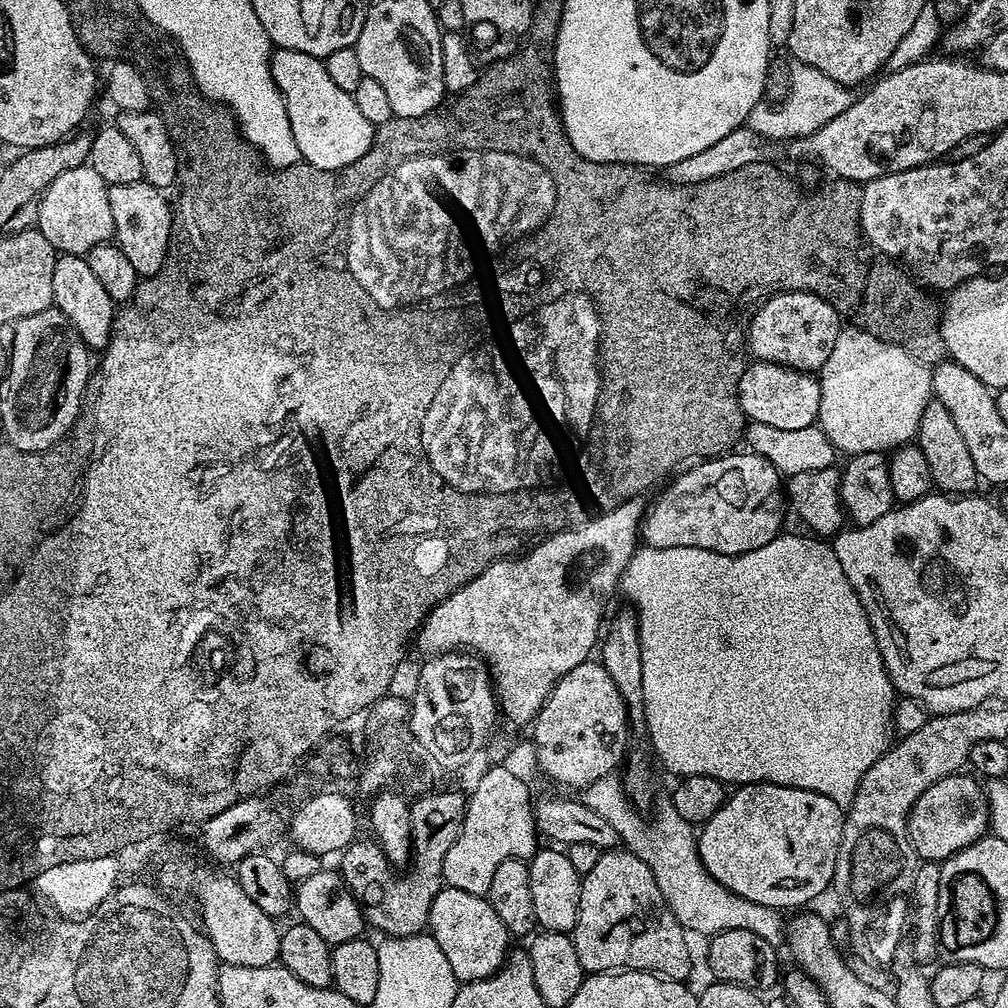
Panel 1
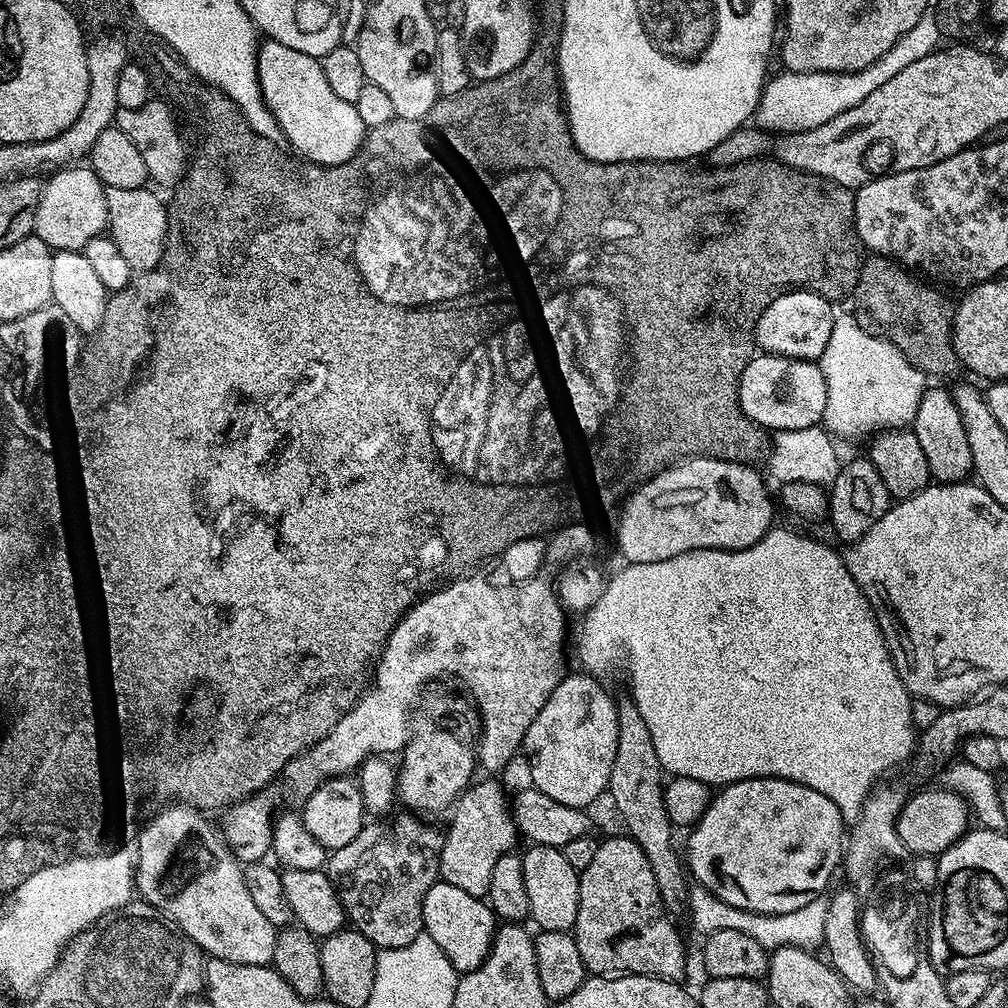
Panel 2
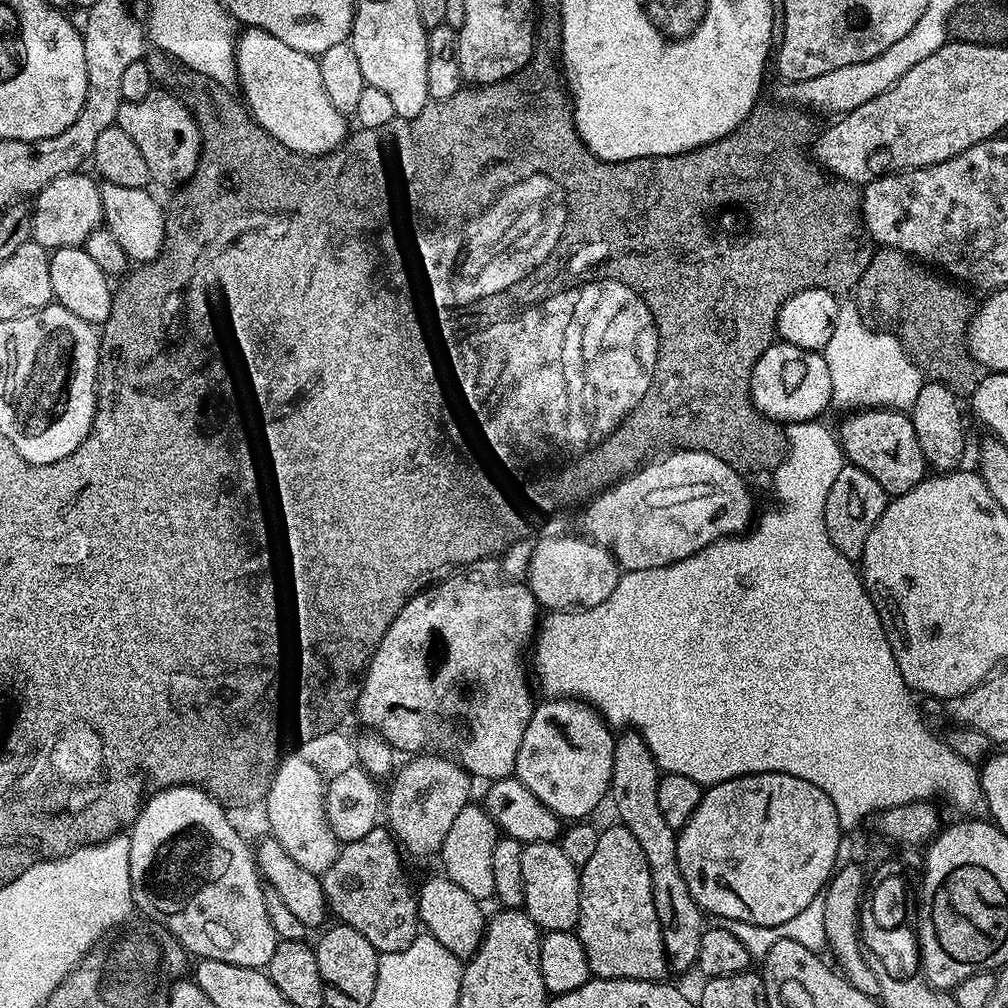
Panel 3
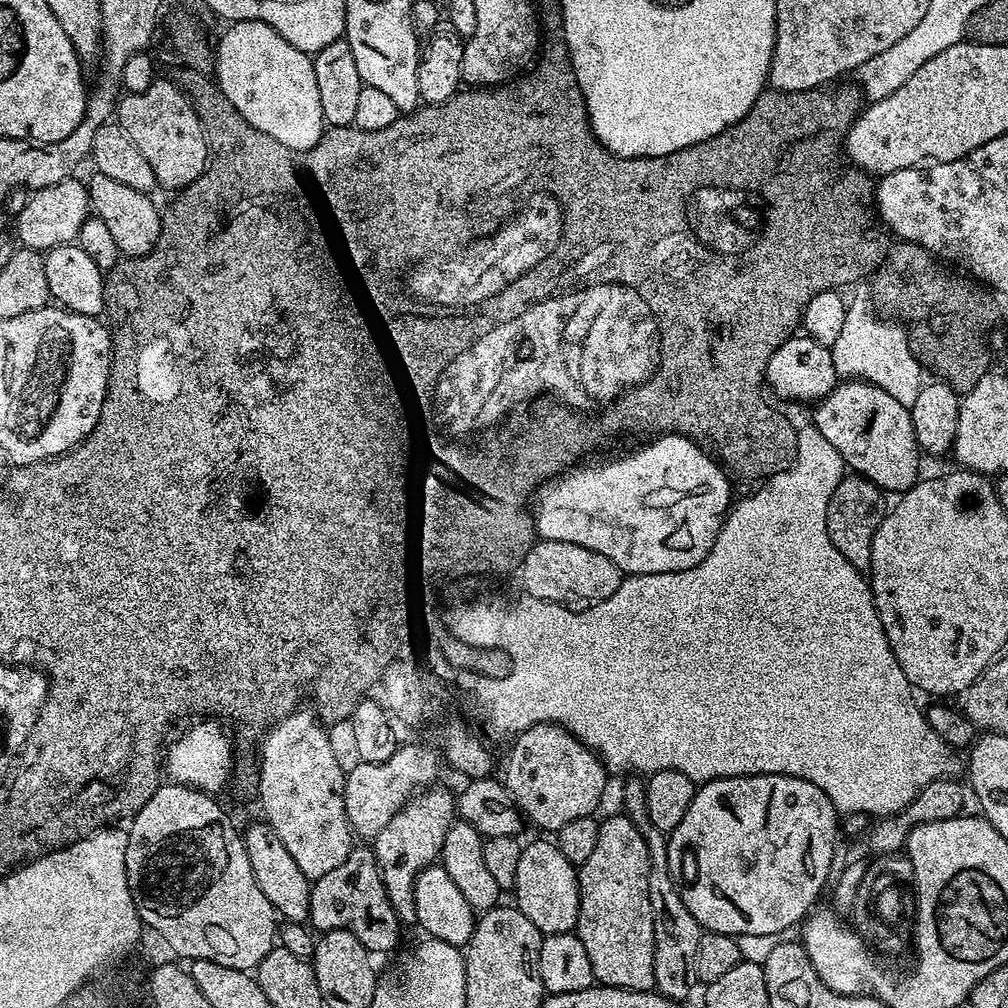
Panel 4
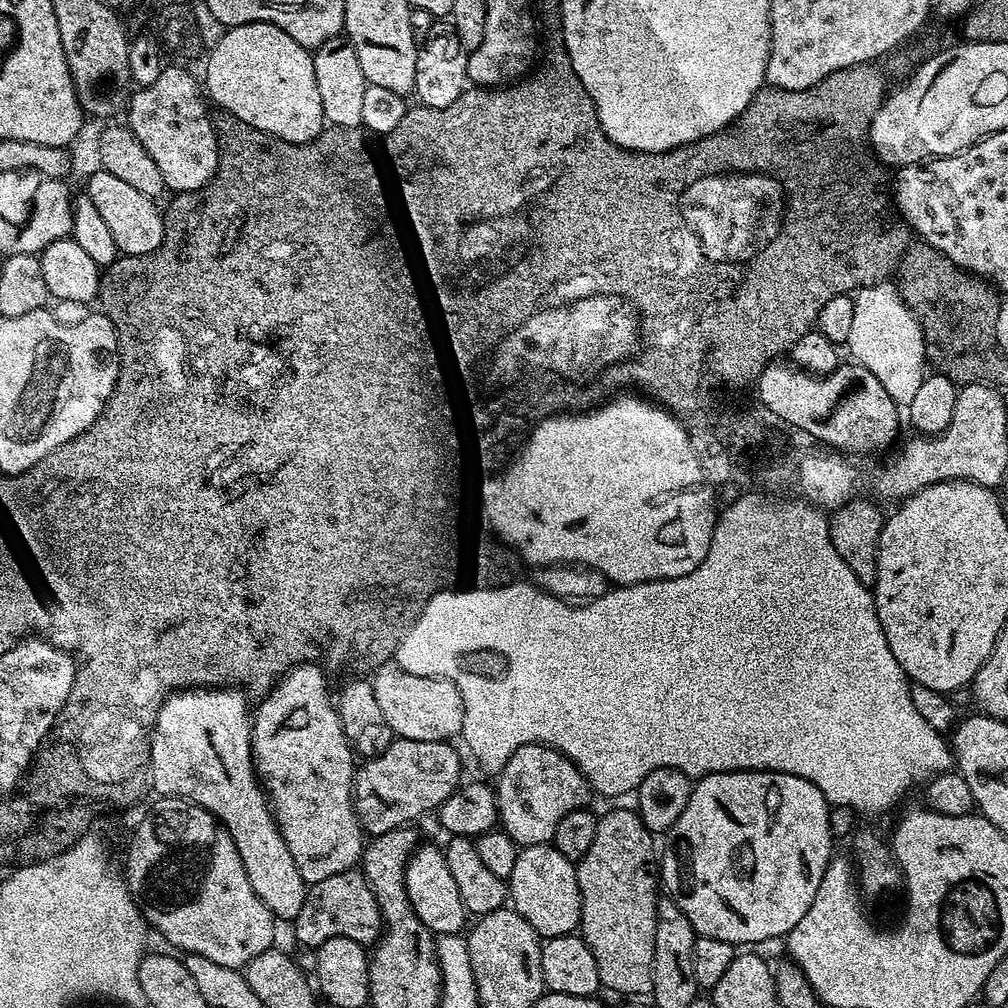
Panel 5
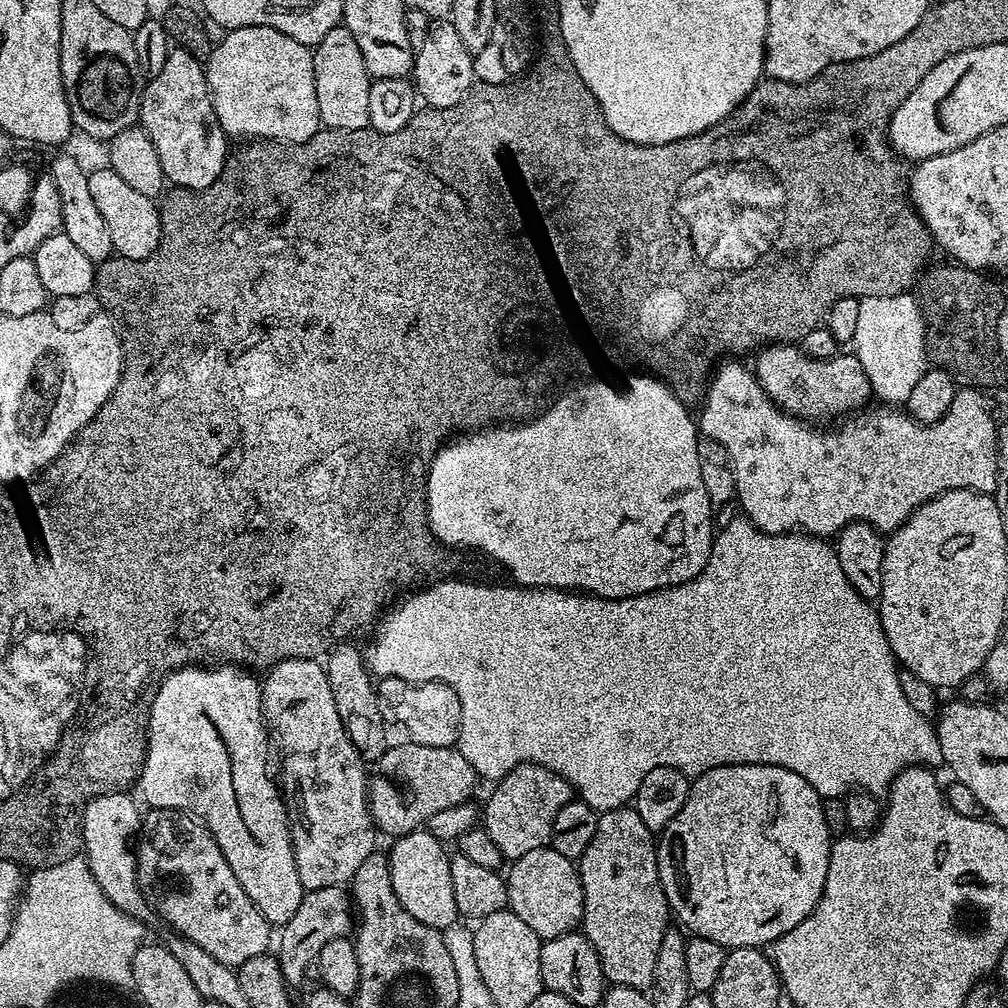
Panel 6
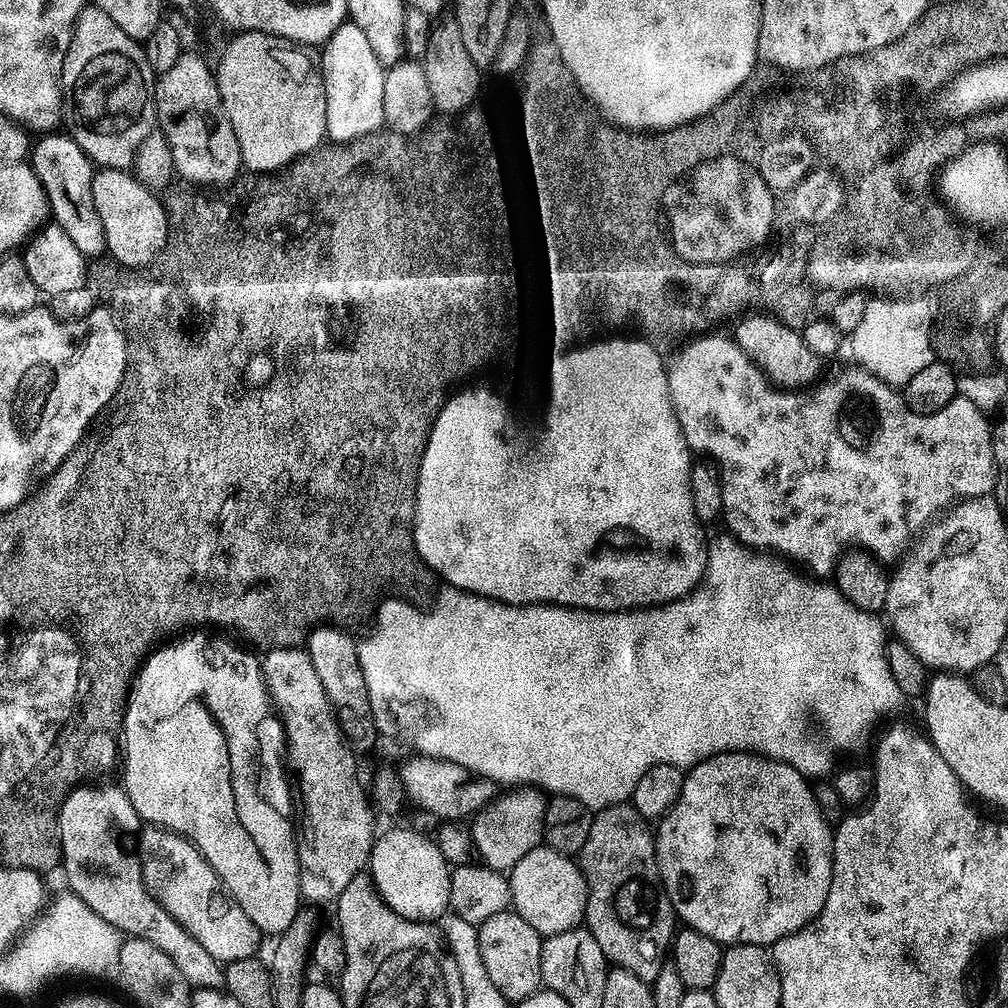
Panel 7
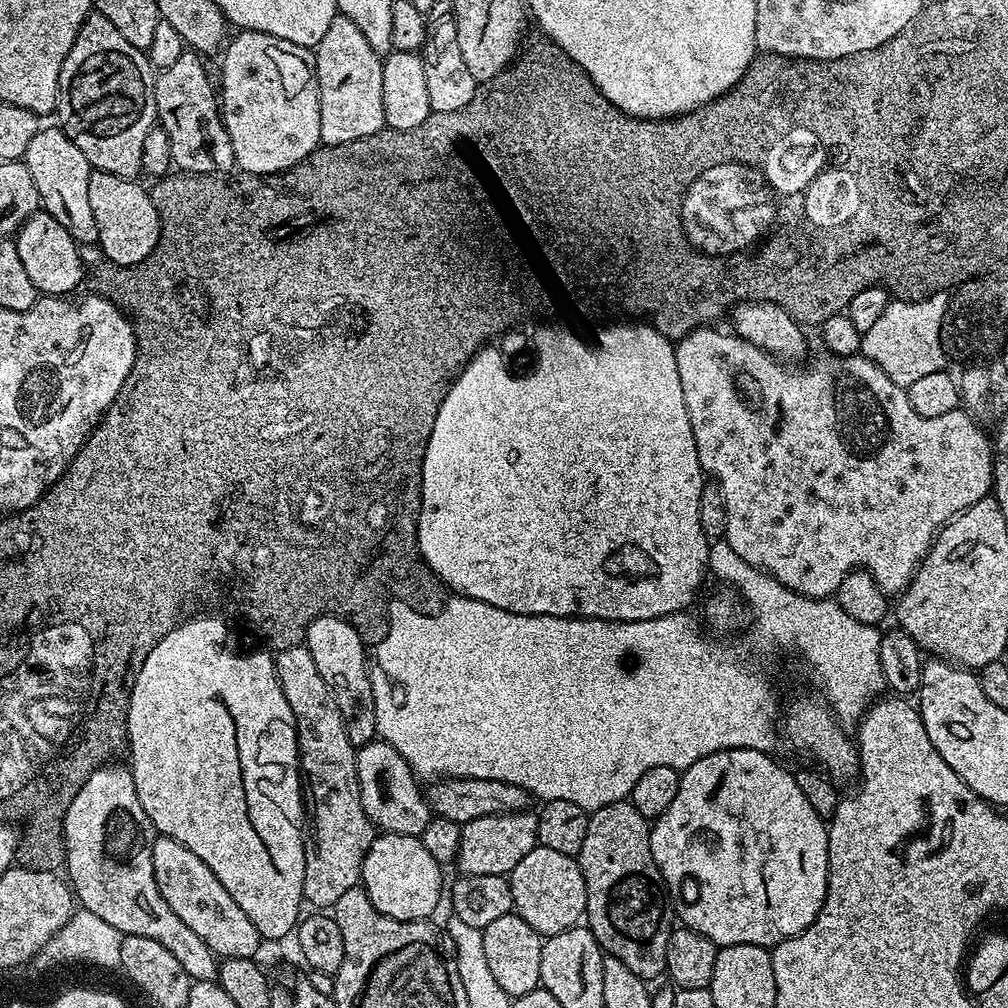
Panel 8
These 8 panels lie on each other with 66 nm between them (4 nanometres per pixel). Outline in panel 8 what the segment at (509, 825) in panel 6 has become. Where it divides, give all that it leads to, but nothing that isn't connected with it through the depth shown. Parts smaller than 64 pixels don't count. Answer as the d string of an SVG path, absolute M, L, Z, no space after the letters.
M530 811L499 812L482 818L474 818L469 824L463 825L460 829L460 849L454 861L455 867L460 867L459 871L465 876L490 874L491 876L507 877L514 870L514 866L518 866L518 862L522 862L522 858L526 858L526 854L530 854L530 850L538 847L536 839L537 813Z

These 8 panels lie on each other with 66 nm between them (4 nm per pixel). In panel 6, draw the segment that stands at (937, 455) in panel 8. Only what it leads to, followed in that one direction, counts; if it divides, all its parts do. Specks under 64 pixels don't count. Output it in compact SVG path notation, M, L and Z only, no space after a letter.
M724 362L719 365L721 368L713 374L712 381L709 382L708 389L704 392L704 405L700 408L698 428L703 435L705 432L718 447L724 448L729 462L732 463L732 476L736 479L736 496L740 499L741 510L744 511L741 513L764 532L787 534L793 530L799 530L821 538L832 538L852 521L860 520L863 524L872 524L882 534L891 534L908 521L915 508L920 508L925 502L934 499L935 496L942 495L943 492L969 488L971 492L995 493L996 479L998 478L998 458L996 457L998 420L994 412L988 409L987 402L980 397L983 395L977 389L967 386L961 387L954 394L954 402L950 402L950 410L946 410L946 414L932 424L923 424L921 420L915 420L913 416L908 415L907 411L896 406L879 406L880 408L868 406L849 415L852 416L849 420L841 419L839 421L840 428L832 428L836 426L809 426L805 421L790 416L787 412L777 408L776 404L762 390L753 369L751 367L743 368L742 365L744 364L740 362Z

